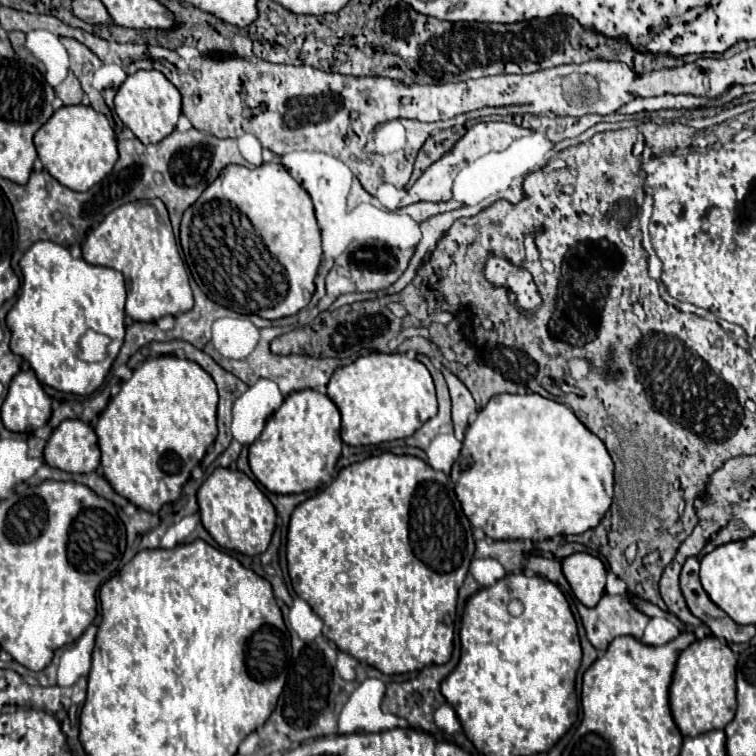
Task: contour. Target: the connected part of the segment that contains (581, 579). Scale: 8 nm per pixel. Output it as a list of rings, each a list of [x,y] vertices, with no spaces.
[[[585,552],[571,554],[563,560],[563,574],[581,604],[597,606],[605,592],[605,566],[599,558]]]

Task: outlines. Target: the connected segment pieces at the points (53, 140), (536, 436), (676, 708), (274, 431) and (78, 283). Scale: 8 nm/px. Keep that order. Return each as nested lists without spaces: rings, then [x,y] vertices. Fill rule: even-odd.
[[[61,106],[55,114],[35,132],[33,144],[43,168],[65,188],[87,192],[93,184],[101,182],[117,162],[117,138],[107,118],[91,106]]]
[[[501,394],[501,396],[495,396],[493,400],[489,400],[487,406],[479,410],[477,420],[467,428],[463,448],[461,448],[461,456],[455,460],[455,464],[451,468],[451,482],[455,486],[455,494],[461,502],[465,516],[469,518],[473,528],[481,528],[487,538],[539,542],[539,540],[553,538],[557,534],[583,534],[583,532],[595,528],[601,522],[601,518],[605,516],[605,512],[611,506],[611,496],[613,496],[613,460],[611,460],[605,444],[591,430],[587,430],[567,406],[563,406],[555,400],[547,400],[539,394],[523,394],[523,396]]]
[[[707,636],[703,640],[697,640],[689,644],[677,658],[675,670],[671,676],[671,686],[669,686],[669,704],[671,704],[671,714],[675,724],[679,726],[683,736],[699,736],[711,730],[723,730],[735,716],[735,656],[729,650],[729,646],[715,636]]]
[[[317,390],[291,392],[281,408],[265,422],[261,436],[249,446],[249,466],[255,478],[273,494],[299,494],[323,490],[341,456],[341,414],[327,394]]]
[[[49,240],[35,242],[23,254],[19,268],[23,274],[21,294],[5,318],[11,330],[11,352],[31,364],[41,384],[77,396],[93,394],[103,384],[125,336],[125,280],[121,272],[87,264],[82,257],[71,256],[68,247]],[[87,328],[111,338],[103,362],[83,362],[77,356],[77,342]]]

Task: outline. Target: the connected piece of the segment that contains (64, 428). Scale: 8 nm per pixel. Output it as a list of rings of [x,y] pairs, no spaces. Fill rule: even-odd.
[[[63,420],[47,440],[43,460],[57,470],[87,474],[99,466],[99,454],[97,436],[89,424],[81,420]]]

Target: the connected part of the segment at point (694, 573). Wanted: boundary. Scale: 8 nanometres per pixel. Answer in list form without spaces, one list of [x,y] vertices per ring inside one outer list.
[[[689,558],[681,570],[681,592],[693,616],[697,616],[703,624],[711,628],[717,638],[725,638],[727,642],[749,642],[755,636],[755,626],[739,626],[735,624],[719,606],[711,602],[699,582],[699,560]]]

